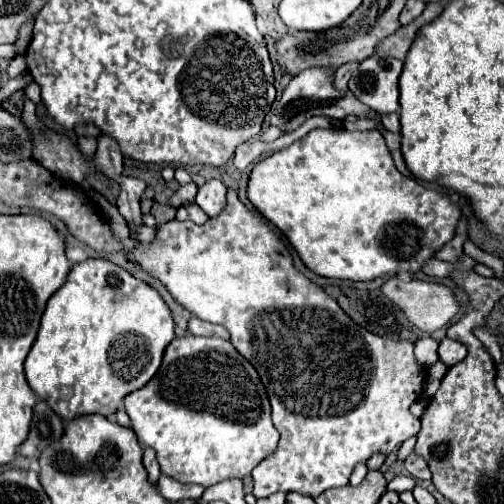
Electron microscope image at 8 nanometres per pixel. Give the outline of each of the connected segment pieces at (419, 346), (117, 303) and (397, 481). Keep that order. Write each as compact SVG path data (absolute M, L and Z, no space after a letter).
M421 337L417 343L415 343L415 359L421 367L429 369L431 365L437 363L437 347L439 347L439 341L431 339L431 337Z
M87 259L73 265L63 287L47 301L37 341L25 359L25 379L37 397L65 421L91 413L109 417L129 393L147 385L157 373L167 345L175 339L173 327L173 315L153 287L111 261Z
M395 477L395 479L389 483L389 489L397 491L397 493L411 491L413 487L415 487L415 481L413 481L413 477Z

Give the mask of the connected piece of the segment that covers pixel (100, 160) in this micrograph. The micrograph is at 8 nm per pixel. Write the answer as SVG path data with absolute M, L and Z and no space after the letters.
M105 135L99 137L99 145L97 145L97 153L93 157L93 165L97 171L107 175L109 179L115 179L117 175L121 175L123 155L121 155L121 151L113 139L109 139Z

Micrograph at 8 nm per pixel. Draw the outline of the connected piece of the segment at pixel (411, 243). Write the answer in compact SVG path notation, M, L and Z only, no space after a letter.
M313 129L291 147L261 159L253 167L247 197L287 237L307 269L321 277L349 281L373 281L381 275L419 271L435 251L453 239L461 217L459 207L447 195L427 189L395 169L379 131Z

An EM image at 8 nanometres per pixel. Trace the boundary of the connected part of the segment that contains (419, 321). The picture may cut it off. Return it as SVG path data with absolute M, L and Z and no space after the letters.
M391 277L383 283L381 293L387 299L391 299L399 309L403 309L407 319L411 319L411 323L415 327L419 327L421 331L427 331L427 333L433 333L433 331L441 329L443 325L447 325L455 317L455 313L459 313L459 305L455 301L455 295L445 285L427 283L427 281L419 281L419 279L411 279L409 283L403 283L401 279Z

